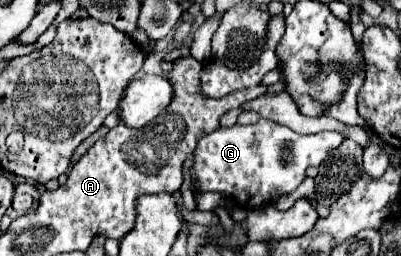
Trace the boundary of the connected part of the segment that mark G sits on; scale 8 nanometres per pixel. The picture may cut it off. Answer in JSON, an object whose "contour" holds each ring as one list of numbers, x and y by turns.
{"contour":[[261,118,251,126,231,126,219,128,209,136,203,136,195,148,195,164,191,170,191,182,203,192,221,192,233,198,241,208,253,210,265,206,281,196,297,190,303,182,307,168,319,166,331,150,343,142,339,132,319,132,319,134,297,134,291,128,277,124,273,120]]}

